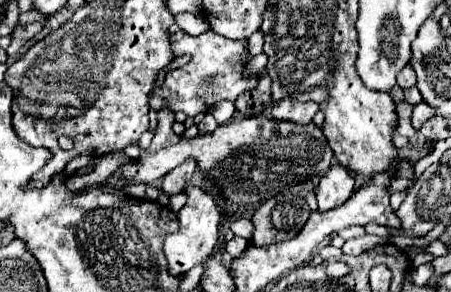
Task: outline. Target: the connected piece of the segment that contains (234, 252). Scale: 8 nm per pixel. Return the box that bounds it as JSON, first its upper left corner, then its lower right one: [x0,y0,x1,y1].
[226,237,248,257]

